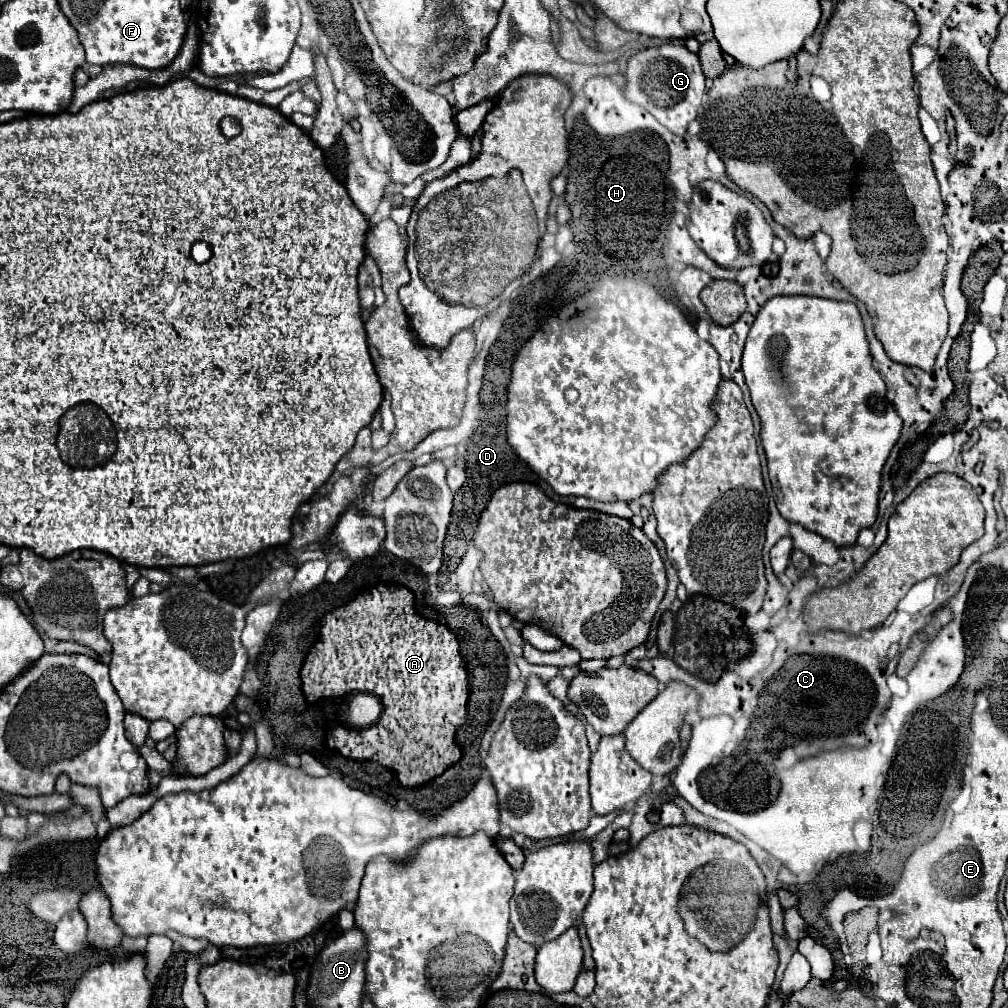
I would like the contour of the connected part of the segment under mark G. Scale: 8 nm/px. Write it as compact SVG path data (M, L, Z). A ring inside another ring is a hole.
M669 41L659 47L639 51L627 63L623 95L629 101L645 107L653 117L657 117L661 125L665 125L675 135L687 133L687 125L697 117L697 109L701 107L705 93L707 87L699 59L679 41Z

